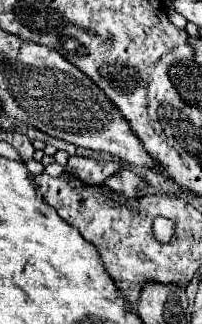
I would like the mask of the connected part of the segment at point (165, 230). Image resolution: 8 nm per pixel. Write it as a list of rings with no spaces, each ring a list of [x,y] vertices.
[[[155,219],[153,221],[153,233],[155,233],[157,241],[169,243],[173,239],[173,231],[175,231],[175,225],[171,219]]]

